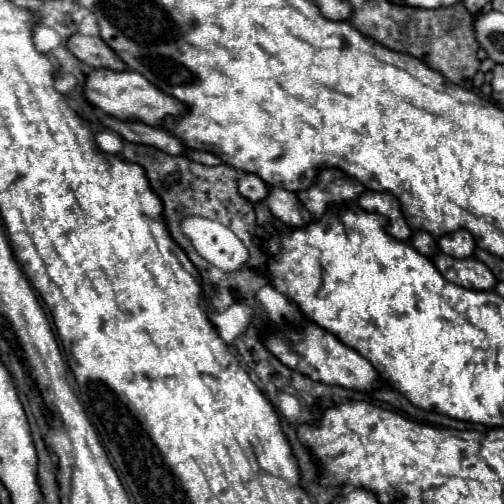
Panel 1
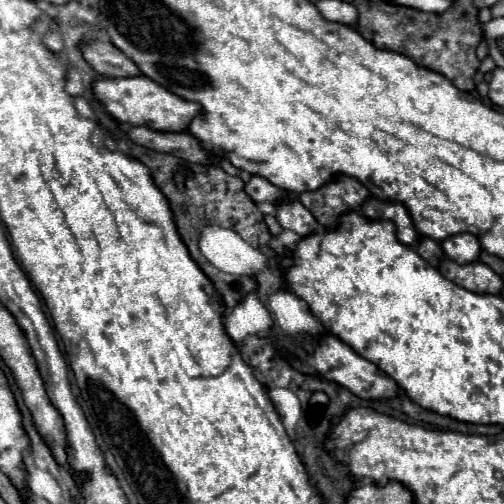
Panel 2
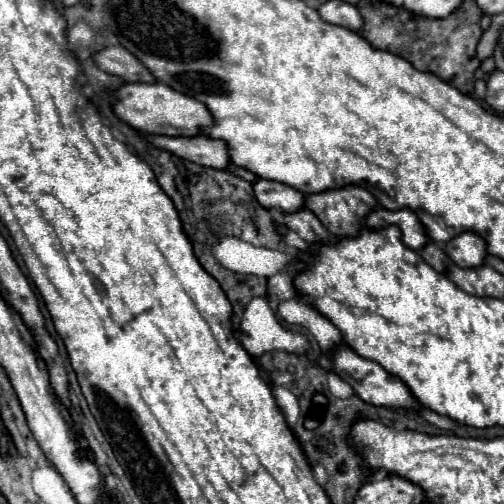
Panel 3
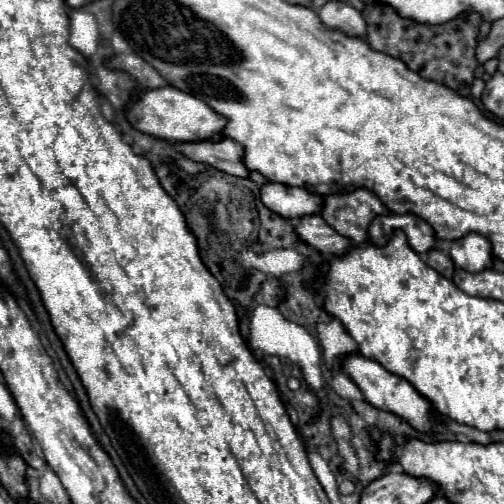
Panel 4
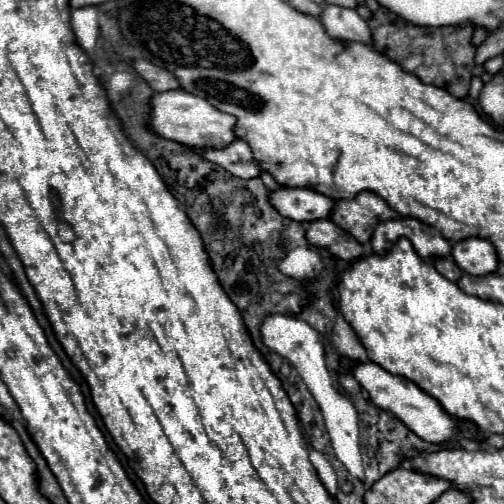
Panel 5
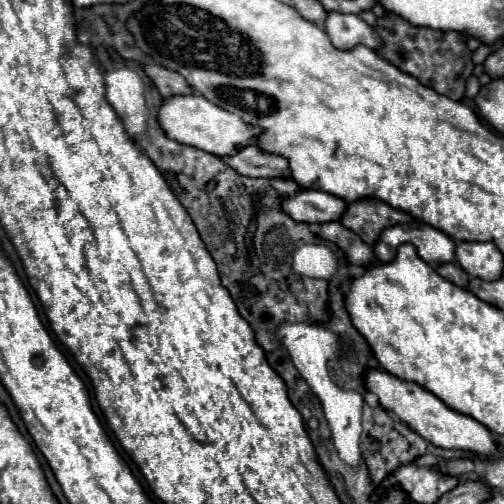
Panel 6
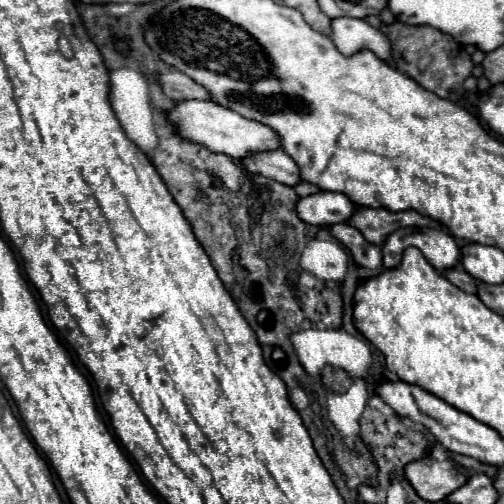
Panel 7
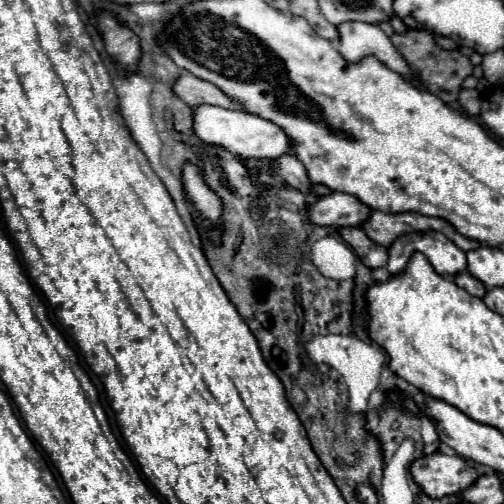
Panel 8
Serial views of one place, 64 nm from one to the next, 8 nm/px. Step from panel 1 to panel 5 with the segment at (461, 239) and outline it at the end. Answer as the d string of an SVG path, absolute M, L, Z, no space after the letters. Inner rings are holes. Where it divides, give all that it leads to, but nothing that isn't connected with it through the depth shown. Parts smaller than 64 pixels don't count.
M468 238L452 246L454 262L472 276L488 276L498 268L498 254L490 240Z

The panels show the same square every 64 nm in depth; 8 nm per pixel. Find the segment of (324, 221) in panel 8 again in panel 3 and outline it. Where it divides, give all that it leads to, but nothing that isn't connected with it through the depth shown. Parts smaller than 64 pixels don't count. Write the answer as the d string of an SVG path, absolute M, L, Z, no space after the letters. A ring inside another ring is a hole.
M258 180L254 184L256 200L268 210L280 210L282 214L292 214L304 208L304 194L296 188L290 188L272 180Z

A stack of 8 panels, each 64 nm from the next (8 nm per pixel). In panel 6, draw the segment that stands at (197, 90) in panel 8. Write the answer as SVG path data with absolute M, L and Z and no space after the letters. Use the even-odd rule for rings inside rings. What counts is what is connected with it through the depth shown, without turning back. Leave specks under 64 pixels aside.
M148 64L148 66L144 66L144 70L164 98L178 96L178 94L194 94L194 90L188 86L184 76L180 76L174 70L168 70L168 68L156 66L156 64Z

